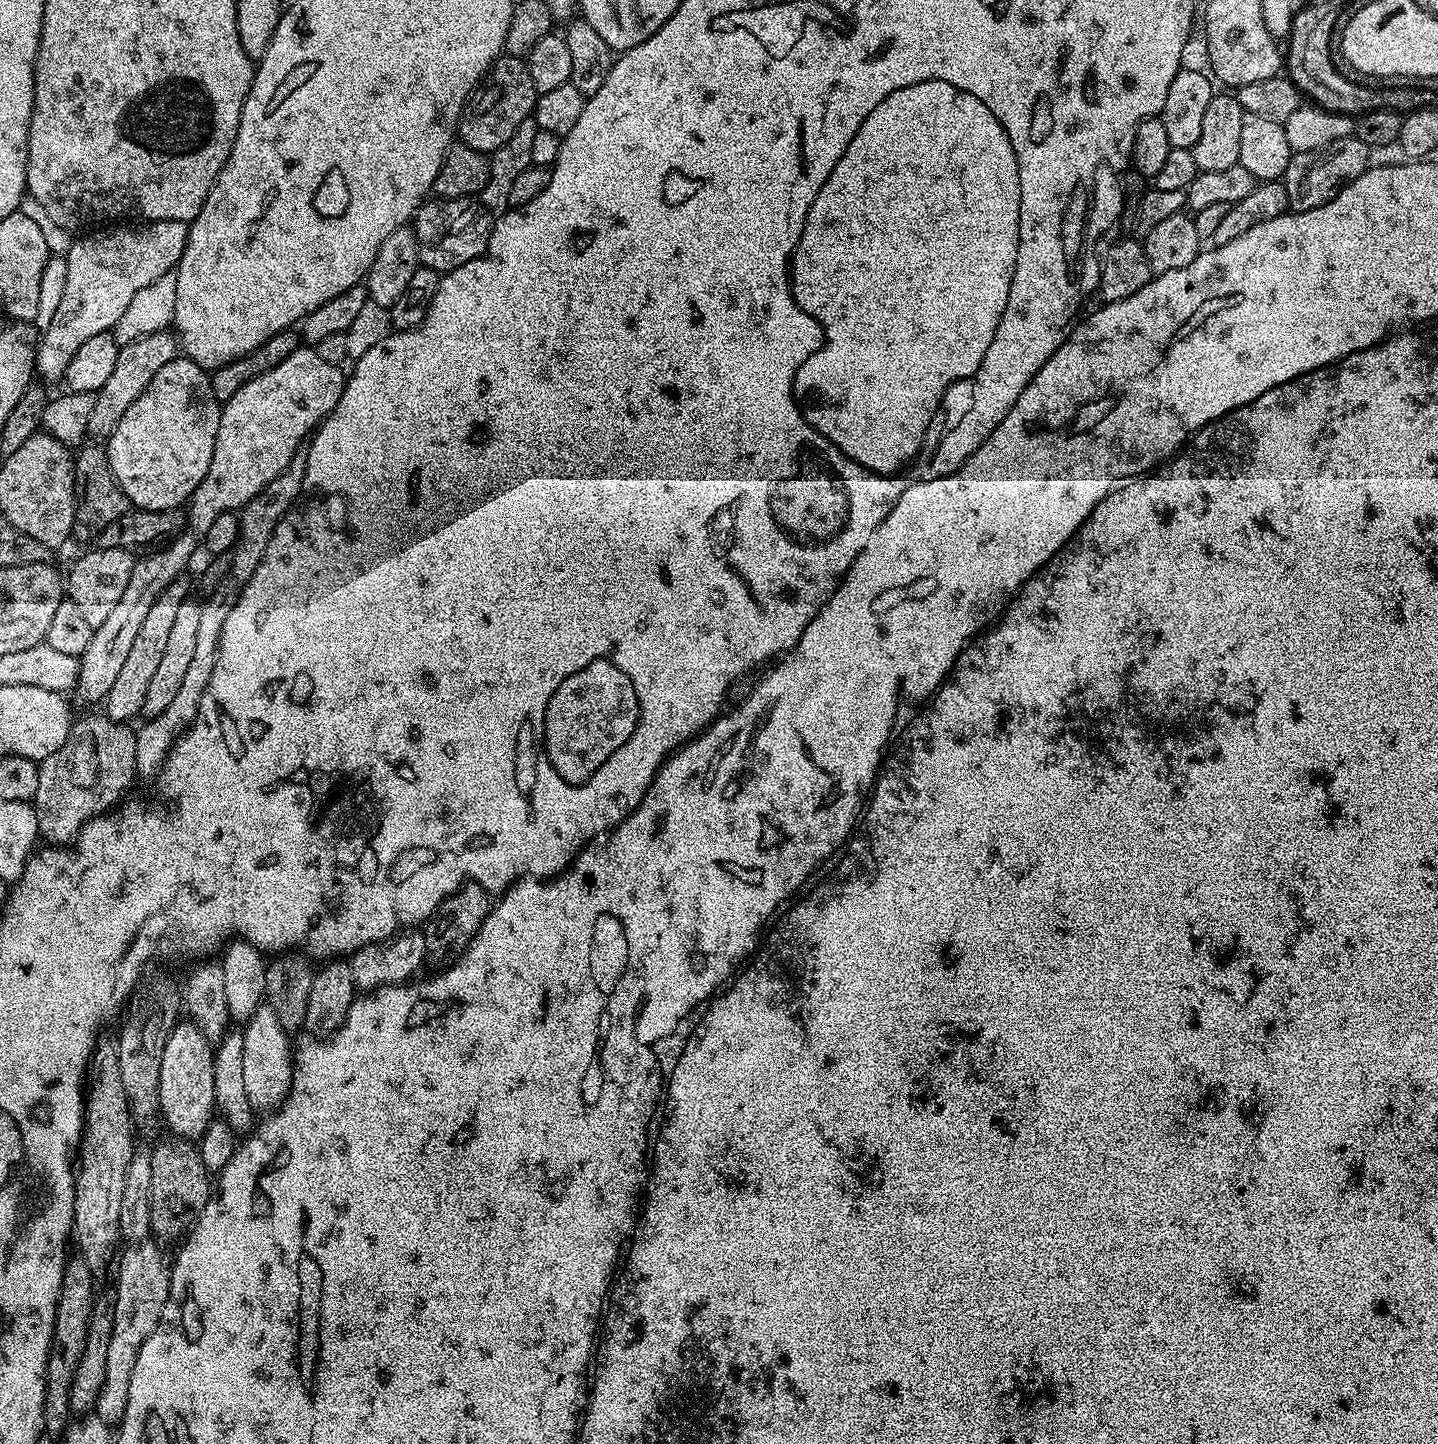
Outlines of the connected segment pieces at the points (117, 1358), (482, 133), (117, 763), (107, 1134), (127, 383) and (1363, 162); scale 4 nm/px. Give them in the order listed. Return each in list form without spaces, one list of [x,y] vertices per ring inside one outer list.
[[[136,1242],[123,1252],[118,1260],[116,1272],[116,1292],[114,1291],[114,1334],[110,1334],[110,1351],[106,1353],[106,1382],[102,1382],[102,1394],[98,1394],[98,1402],[94,1406],[94,1414],[102,1418],[110,1426],[119,1425],[126,1410],[126,1398],[130,1398],[130,1374],[134,1374],[134,1362],[138,1362],[138,1350],[142,1350],[142,1342],[154,1334],[158,1322],[162,1318],[162,1310],[168,1301],[170,1283],[170,1260],[164,1257],[159,1243]]]
[[[507,54],[497,56],[474,99],[460,117],[459,143],[485,154],[496,152],[514,135],[514,130],[518,130],[518,126],[522,126],[522,122],[526,122],[535,113],[537,95],[525,57]]]
[[[100,714],[100,716],[88,716],[85,720],[77,719],[73,723],[70,734],[66,738],[66,742],[62,742],[59,750],[54,750],[54,754],[50,754],[50,758],[39,761],[40,769],[38,770],[38,794],[34,801],[36,809],[36,817],[38,818],[38,830],[40,836],[43,837],[49,845],[52,846],[68,846],[75,841],[76,837],[80,835],[84,824],[87,820],[92,820],[96,816],[105,815],[109,810],[115,809],[121,803],[120,795],[127,790],[132,784],[132,779],[137,779],[138,773],[136,771],[136,732],[133,725],[128,722],[117,722],[108,719],[107,715]]]
[[[112,1042],[97,1043],[90,1061],[90,1079],[86,1084],[84,1134],[80,1138],[78,1163],[74,1168],[76,1193],[71,1234],[75,1247],[76,1244],[80,1247],[77,1248],[78,1254],[96,1278],[100,1278],[108,1267],[113,1267],[116,1243],[122,1240],[118,1218],[122,1214],[122,1194],[126,1191],[126,1170],[130,1170],[130,1158],[138,1150],[138,1144],[132,1141],[132,1132],[134,1125],[126,1102],[126,1090],[122,1090],[116,1045]]]
[[[168,330],[146,334],[134,342],[123,345],[118,354],[118,362],[110,373],[110,379],[106,381],[106,386],[102,386],[96,393],[94,410],[90,414],[89,437],[96,442],[107,441],[118,426],[118,422],[122,422],[122,414],[130,410],[134,398],[138,398],[138,394],[142,394],[146,386],[150,386],[150,378],[154,378],[154,374],[158,374],[158,370],[162,370],[166,362],[176,359],[177,355],[178,341]]]
[[[1355,134],[1346,138],[1338,138],[1329,148],[1319,148],[1317,152],[1293,152],[1290,166],[1286,166],[1282,177],[1286,186],[1286,198],[1289,209],[1293,212],[1314,210],[1314,206],[1322,206],[1330,202],[1347,184],[1354,182],[1370,166],[1368,160],[1374,156],[1373,149],[1366,146]]]

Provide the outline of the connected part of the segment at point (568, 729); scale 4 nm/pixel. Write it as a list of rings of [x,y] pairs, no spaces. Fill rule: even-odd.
[[[595,660],[590,666],[570,674],[570,678],[554,690],[554,698],[550,698],[544,715],[544,751],[552,756],[563,748],[574,754],[607,750],[611,744],[620,744],[620,740],[628,740],[634,734],[641,715],[634,686],[630,678],[622,674],[620,665]]]

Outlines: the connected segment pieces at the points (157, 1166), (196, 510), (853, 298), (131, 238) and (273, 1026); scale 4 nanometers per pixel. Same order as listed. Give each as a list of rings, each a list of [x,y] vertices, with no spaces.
[[[176,1138],[169,1139],[169,1141],[169,1144],[160,1144],[150,1152],[152,1157],[150,1162],[151,1235],[161,1236],[161,1238],[156,1237],[161,1241],[172,1240],[180,1235],[183,1237],[193,1223],[193,1214],[198,1214],[203,1210],[208,1197],[214,1191],[210,1183],[210,1174],[206,1166],[202,1166],[199,1151],[191,1143],[181,1142]]]
[[[301,346],[294,350],[294,354],[290,354],[290,358],[278,362],[274,370],[266,370],[266,374],[258,374],[258,378],[250,378],[250,382],[246,382],[246,386],[242,386],[234,398],[223,401],[210,470],[206,470],[206,478],[198,482],[187,501],[186,527],[163,546],[141,555],[133,563],[130,582],[126,582],[122,599],[114,606],[106,622],[94,629],[90,646],[86,646],[78,658],[80,673],[76,679],[74,696],[82,703],[96,704],[99,700],[101,703],[107,697],[110,686],[114,686],[126,657],[130,655],[134,638],[150,606],[154,606],[170,582],[189,571],[188,563],[196,548],[198,552],[201,547],[206,530],[210,530],[210,522],[214,522],[218,514],[236,512],[246,507],[264,487],[287,470],[309,433],[332,413],[334,406],[338,406],[345,379],[346,372],[341,365],[326,362],[326,358],[322,358],[315,347]]]
[[[927,80],[910,86],[902,86],[902,90],[894,90],[858,126],[858,134],[846,146],[846,154],[830,170],[830,176],[842,180],[842,198],[817,198],[806,214],[806,220],[828,220],[830,216],[842,218],[838,222],[836,240],[832,234],[822,234],[822,246],[812,244],[810,254],[820,266],[828,266],[848,270],[850,284],[850,300],[830,300],[836,302],[836,320],[826,322],[828,329],[823,332],[823,342],[817,350],[798,366],[798,374],[792,383],[792,395],[800,406],[806,422],[818,430],[834,446],[842,450],[854,462],[863,468],[890,476],[899,473],[915,456],[921,455],[924,439],[928,429],[933,427],[936,411],[940,408],[940,399],[951,384],[959,380],[971,381],[986,358],[986,350],[990,350],[990,342],[994,342],[994,334],[998,330],[998,322],[1002,322],[1002,310],[1006,310],[1006,298],[1010,298],[1010,282],[1014,278],[1014,270],[1018,262],[1018,246],[1020,245],[1020,179],[1018,178],[1018,162],[1014,154],[1014,146],[998,118],[986,106],[986,102],[978,102],[974,94],[966,90],[958,90],[958,86],[950,86],[950,82]]]
[[[153,220],[139,226],[141,228],[105,227],[73,239],[66,253],[66,290],[62,302],[36,345],[37,377],[63,381],[66,366],[70,366],[70,358],[74,358],[82,342],[94,338],[94,334],[112,332],[118,318],[126,314],[126,306],[130,306],[134,294],[158,282],[162,274],[173,271],[180,263],[188,241],[185,221]]]
[[[267,1002],[260,1005],[255,1014],[243,1025],[242,1063],[246,1098],[250,1100],[253,1113],[271,1114],[280,1107],[292,1091],[294,1048],[288,1045],[290,1034],[278,1020],[278,1014]]]

